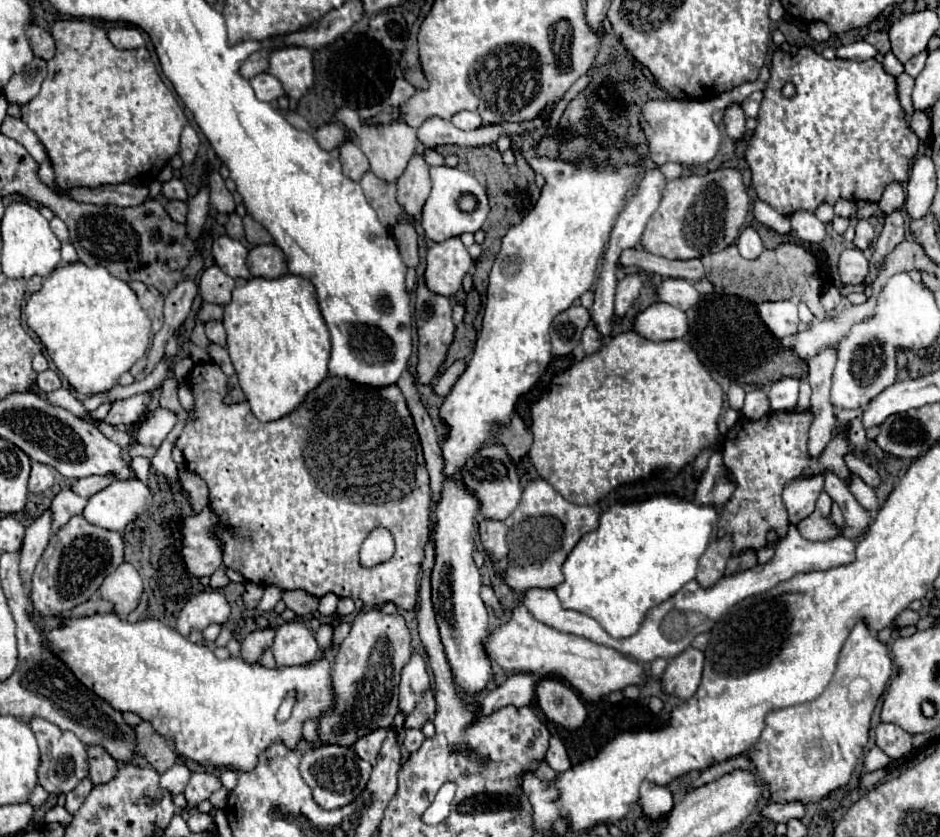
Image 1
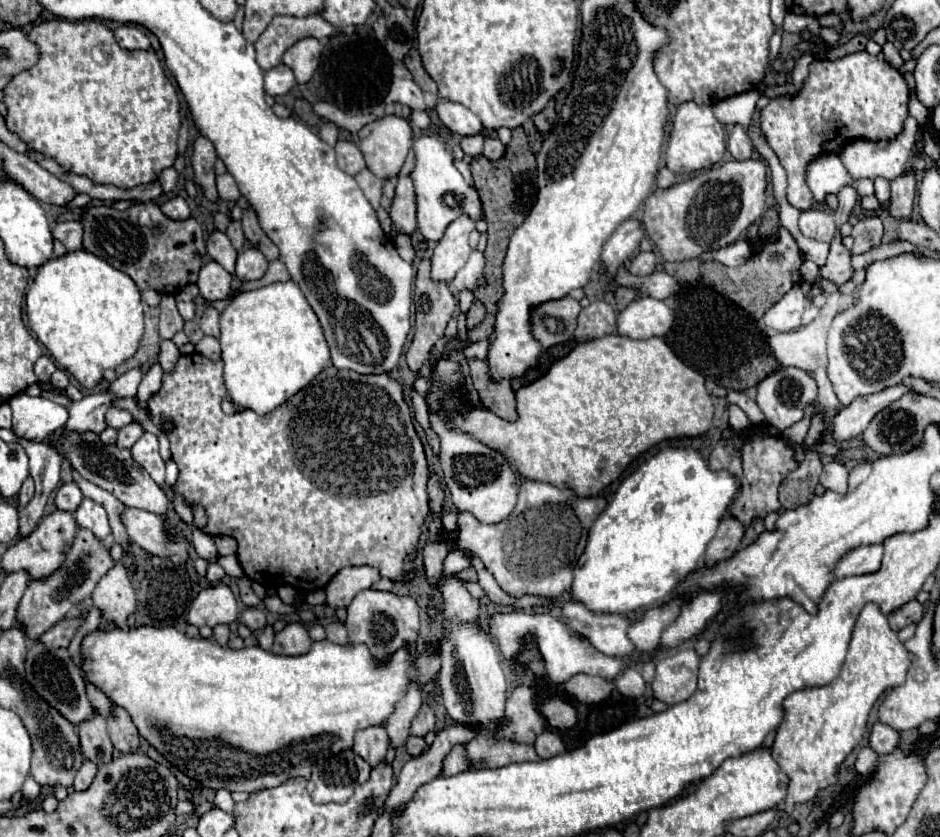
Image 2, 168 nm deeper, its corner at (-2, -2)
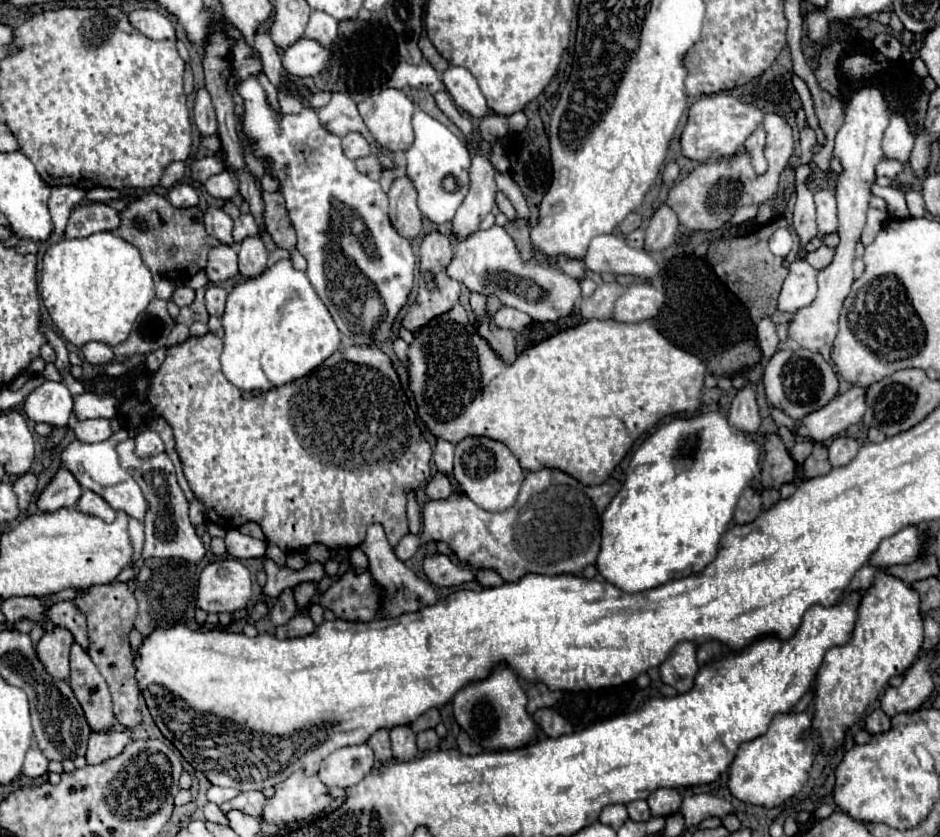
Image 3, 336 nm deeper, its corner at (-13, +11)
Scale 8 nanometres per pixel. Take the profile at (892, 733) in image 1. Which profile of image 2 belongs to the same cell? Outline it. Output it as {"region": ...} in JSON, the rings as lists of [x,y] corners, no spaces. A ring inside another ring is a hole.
{"region":[[[876,722],[870,732],[870,748],[876,754],[884,756],[884,754],[892,754],[898,746],[900,746],[900,732],[882,722]]]}

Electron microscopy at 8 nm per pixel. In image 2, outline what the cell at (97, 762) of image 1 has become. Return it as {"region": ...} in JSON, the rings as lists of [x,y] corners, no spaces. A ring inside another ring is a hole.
{"region":[[[96,714],[94,720],[80,724],[80,746],[84,760],[92,760],[96,766],[112,762],[112,742],[106,732],[106,718]]]}

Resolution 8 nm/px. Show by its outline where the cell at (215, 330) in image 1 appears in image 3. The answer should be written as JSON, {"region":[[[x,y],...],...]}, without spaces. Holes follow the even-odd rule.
{"region":[[[207,287],[205,291],[205,307],[209,311],[209,315],[221,317],[225,311],[225,299],[227,299],[227,291],[223,287]]]}

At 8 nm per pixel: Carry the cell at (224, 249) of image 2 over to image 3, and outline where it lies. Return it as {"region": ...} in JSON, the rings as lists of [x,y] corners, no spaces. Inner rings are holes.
{"region":[[[207,207],[203,213],[203,223],[209,235],[217,237],[225,245],[233,245],[233,235],[231,235],[233,219],[227,213],[223,213],[223,209]]]}

